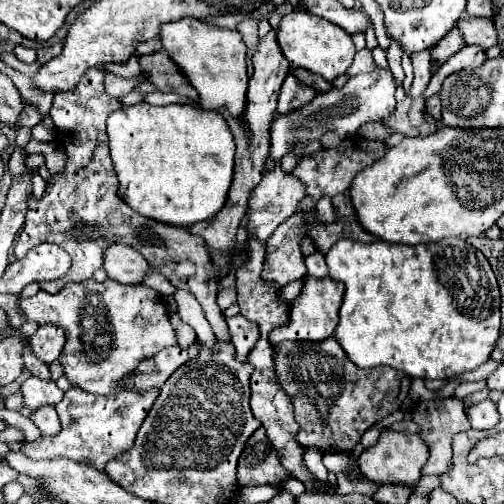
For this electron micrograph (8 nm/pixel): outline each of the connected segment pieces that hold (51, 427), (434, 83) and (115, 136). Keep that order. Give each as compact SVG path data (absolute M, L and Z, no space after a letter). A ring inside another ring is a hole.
M40 407L32 411L30 419L40 429L42 435L56 435L56 431L60 431L60 421L54 407Z
M468 45L468 47L462 47L462 51L458 51L456 55L452 55L452 59L448 59L440 69L438 73L432 77L430 85L426 87L424 91L424 99L432 97L434 93L438 93L438 87L442 85L442 81L450 75L450 73L456 73L456 71L462 71L462 69L476 69L480 67L482 63L486 61L486 55L480 47L476 45Z
M138 103L134 107L118 109L108 117L108 139L110 157L120 183L118 195L144 217L168 225L190 227L214 217L222 209L232 181L234 139L220 113L178 103L164 107Z

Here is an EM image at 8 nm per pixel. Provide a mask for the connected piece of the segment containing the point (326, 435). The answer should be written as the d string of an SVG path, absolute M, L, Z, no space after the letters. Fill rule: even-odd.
M334 337L320 343L284 341L274 345L274 369L280 387L294 405L294 417L300 425L296 441L304 449L314 447L322 453L350 453L368 427L402 405L412 381L404 371L392 367L358 369Z

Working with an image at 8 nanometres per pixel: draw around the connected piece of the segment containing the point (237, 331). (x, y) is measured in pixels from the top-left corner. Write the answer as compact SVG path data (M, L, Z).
M236 315L228 317L228 327L232 331L232 345L236 349L236 359L246 359L252 347L256 345L256 339L260 337L258 325L242 315Z

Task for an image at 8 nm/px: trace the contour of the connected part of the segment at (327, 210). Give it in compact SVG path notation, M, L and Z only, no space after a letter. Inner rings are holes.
M322 197L318 203L316 203L316 219L322 221L322 223L332 223L336 217L334 209L332 209L332 203L328 197Z

